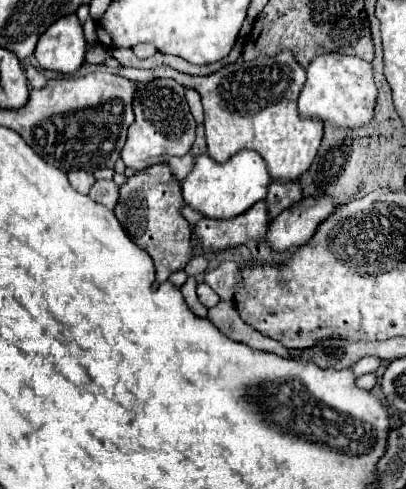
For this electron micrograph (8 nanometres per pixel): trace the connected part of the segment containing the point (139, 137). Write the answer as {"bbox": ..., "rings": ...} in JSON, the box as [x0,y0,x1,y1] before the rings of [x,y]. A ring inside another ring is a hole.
{"bbox":[120,78,196,170],"rings":[[[170,78],[154,80],[146,84],[142,90],[138,90],[132,102],[136,120],[128,128],[128,140],[120,152],[128,168],[144,170],[148,166],[168,162],[168,158],[172,156],[184,156],[192,148],[194,136],[196,136],[194,134],[196,122],[190,114],[184,94],[186,94],[186,88],[182,88],[178,82]]]}

